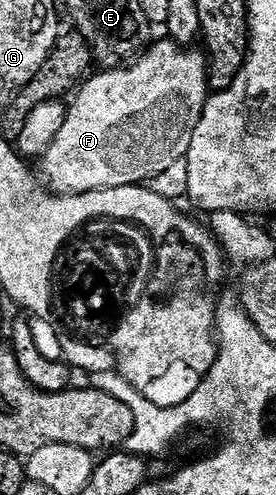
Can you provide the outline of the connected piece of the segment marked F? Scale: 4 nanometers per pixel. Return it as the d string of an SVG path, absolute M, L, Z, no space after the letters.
M163 38L158 44L157 41L150 43L143 55L140 58L134 59L128 66L122 66L112 70L101 70L98 71L98 76L90 75L80 85L80 88L82 87L81 93L74 98L73 105L71 103L68 105L65 113L65 121L63 122L63 130L59 130L59 134L55 134L55 142L51 142L51 146L46 150L43 157L45 176L49 179L50 184L48 187L57 194L72 194L74 192L94 192L100 188L110 188L111 186L145 184L151 178L155 178L155 174L163 174L163 170L168 170L173 163L184 160L186 154L189 153L191 138L195 134L195 126L199 126L199 118L203 114L205 104L209 101L211 95L209 66L206 53L204 51L195 51L192 47L180 46L173 39Z

